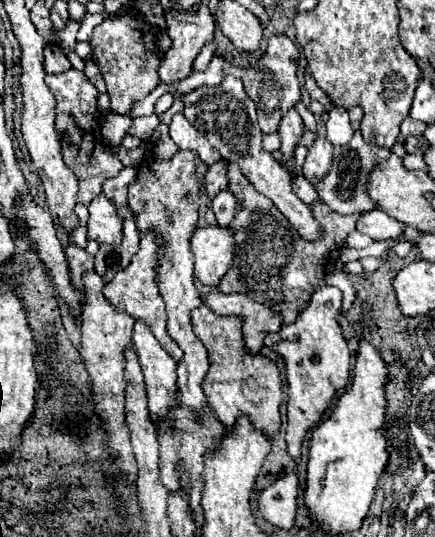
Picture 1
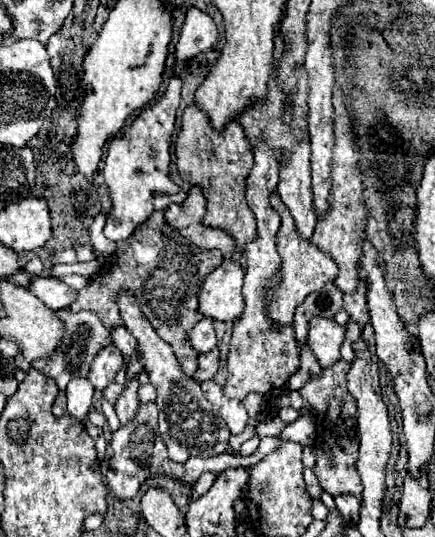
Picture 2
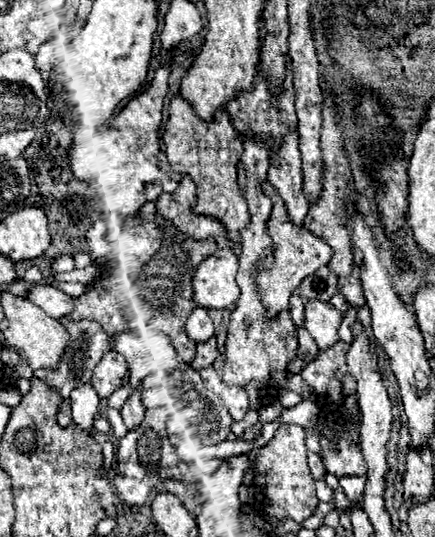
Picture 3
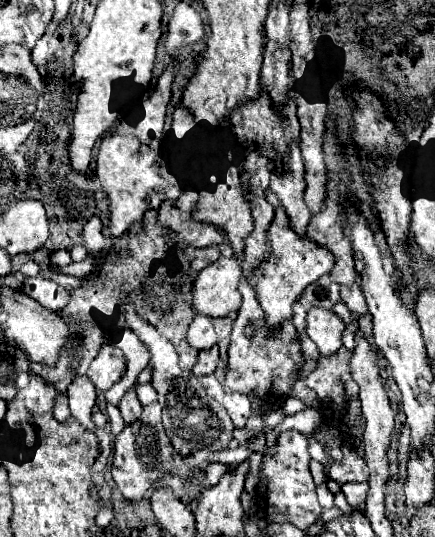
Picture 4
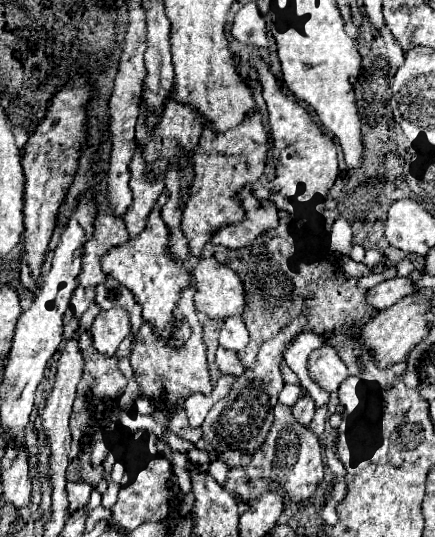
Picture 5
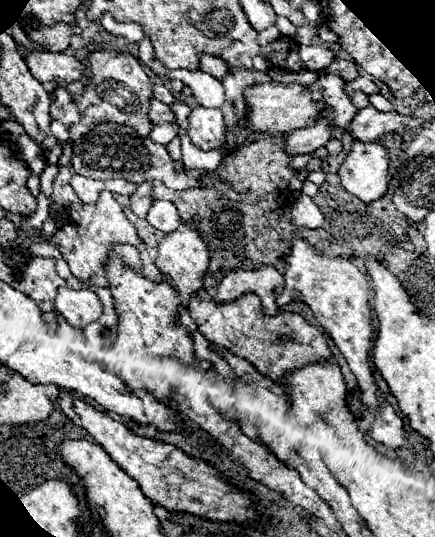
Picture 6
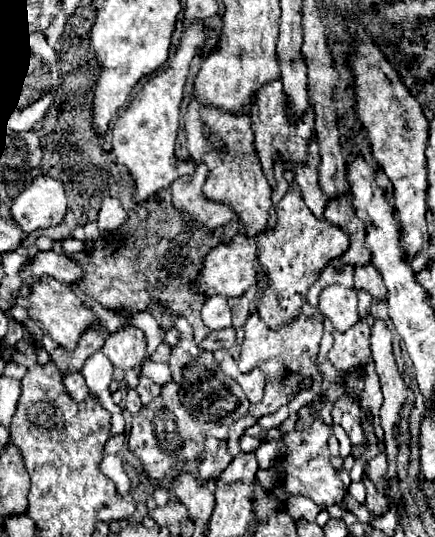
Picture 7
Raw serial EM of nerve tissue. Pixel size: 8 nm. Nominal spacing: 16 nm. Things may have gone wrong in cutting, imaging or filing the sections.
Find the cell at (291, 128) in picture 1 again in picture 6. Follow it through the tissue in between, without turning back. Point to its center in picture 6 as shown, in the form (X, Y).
(158, 112)

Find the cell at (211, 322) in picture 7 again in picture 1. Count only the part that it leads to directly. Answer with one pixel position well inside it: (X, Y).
(224, 203)

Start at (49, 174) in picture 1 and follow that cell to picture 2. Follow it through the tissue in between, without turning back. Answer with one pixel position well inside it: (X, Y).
(375, 431)

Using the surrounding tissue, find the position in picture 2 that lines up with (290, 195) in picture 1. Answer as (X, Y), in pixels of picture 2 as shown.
(137, 337)

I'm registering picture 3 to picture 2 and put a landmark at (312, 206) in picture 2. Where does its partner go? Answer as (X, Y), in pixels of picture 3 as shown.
(304, 188)

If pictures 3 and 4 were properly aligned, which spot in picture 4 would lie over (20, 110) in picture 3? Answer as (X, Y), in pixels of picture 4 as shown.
(18, 103)

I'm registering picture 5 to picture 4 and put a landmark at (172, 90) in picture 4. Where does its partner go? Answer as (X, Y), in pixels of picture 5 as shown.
(262, 90)

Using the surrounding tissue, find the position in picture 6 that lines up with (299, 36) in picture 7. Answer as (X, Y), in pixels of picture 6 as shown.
(307, 478)

